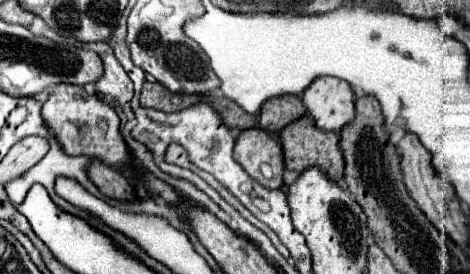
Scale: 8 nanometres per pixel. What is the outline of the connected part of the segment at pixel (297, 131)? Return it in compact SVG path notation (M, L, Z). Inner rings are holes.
M305 115L305 117L297 119L295 123L287 125L285 129L281 129L279 137L281 137L283 153L285 153L285 167L289 171L301 173L307 167L319 167L333 183L341 183L341 179L343 179L343 151L339 151L339 135L337 133L323 131L323 129L315 127L313 119L309 115Z

